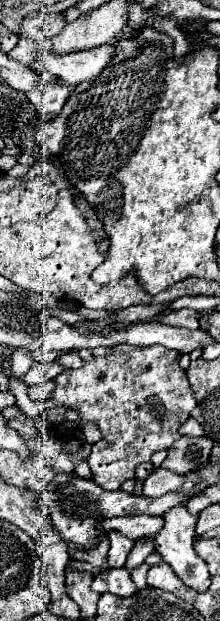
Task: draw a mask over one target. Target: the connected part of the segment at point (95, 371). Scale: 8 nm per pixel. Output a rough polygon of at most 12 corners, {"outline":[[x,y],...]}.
{"outline":[[114,346],[56,378],[94,420],[94,482],[168,450],[196,400],[178,350]]}

